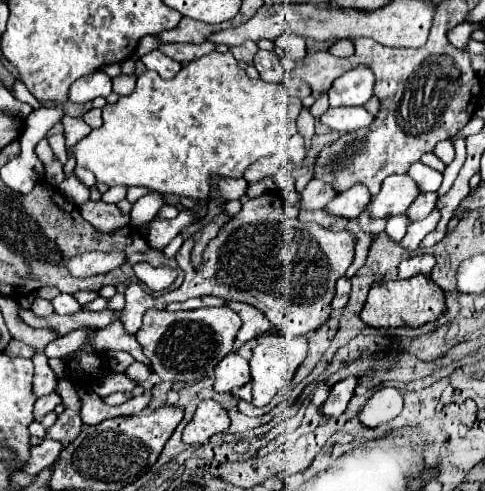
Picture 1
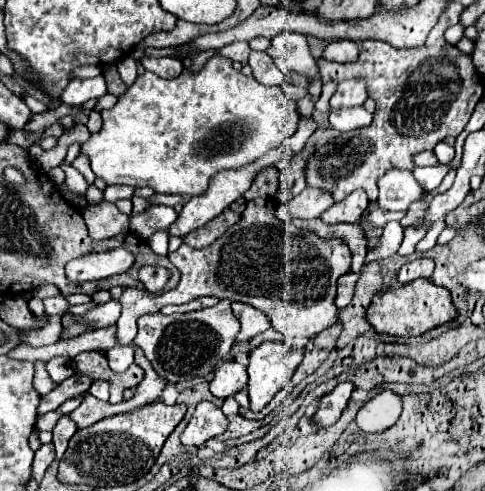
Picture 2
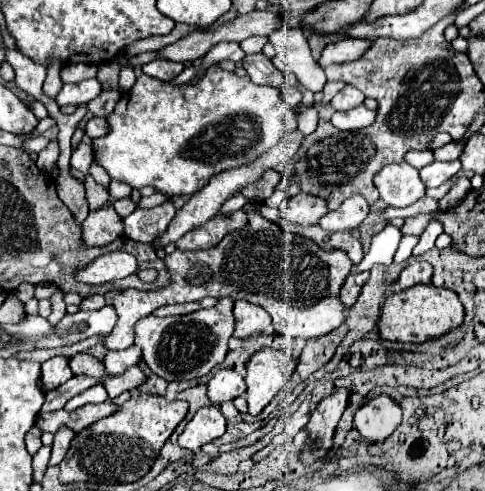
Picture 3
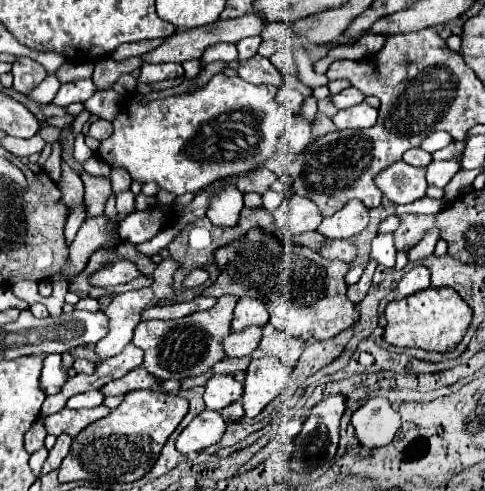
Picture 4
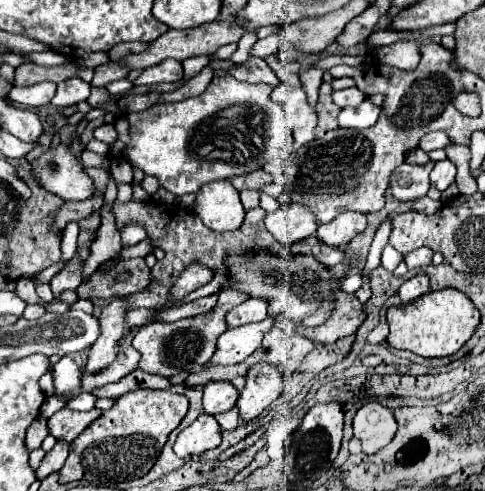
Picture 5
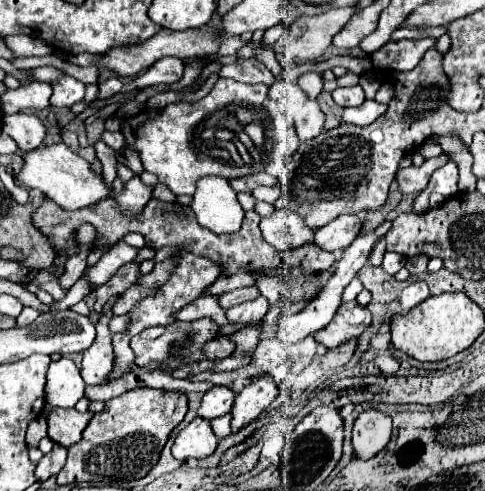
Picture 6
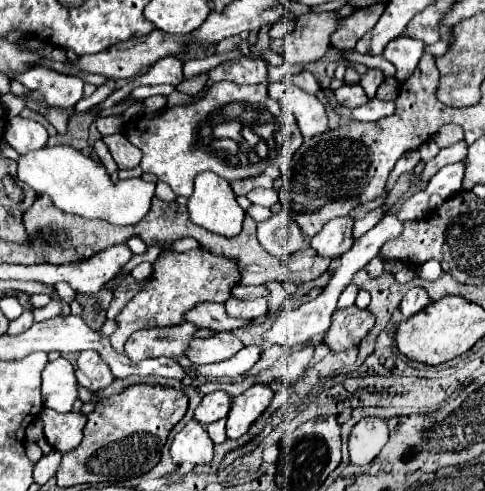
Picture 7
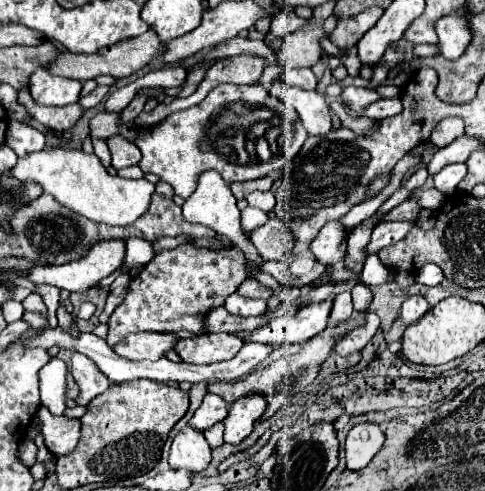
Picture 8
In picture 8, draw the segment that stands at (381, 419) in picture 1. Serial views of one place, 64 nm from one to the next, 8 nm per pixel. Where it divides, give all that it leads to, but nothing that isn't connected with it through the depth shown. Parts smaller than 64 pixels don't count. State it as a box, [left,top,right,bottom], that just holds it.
[346,424,384,470]

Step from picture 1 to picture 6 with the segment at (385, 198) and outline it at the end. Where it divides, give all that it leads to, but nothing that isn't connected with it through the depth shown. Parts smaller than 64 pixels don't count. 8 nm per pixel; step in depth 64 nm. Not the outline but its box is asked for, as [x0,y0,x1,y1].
[396,152,450,196]

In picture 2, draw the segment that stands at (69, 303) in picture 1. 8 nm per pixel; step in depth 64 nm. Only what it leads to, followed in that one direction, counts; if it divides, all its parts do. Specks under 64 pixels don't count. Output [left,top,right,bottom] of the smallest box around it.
[44,296,70,316]

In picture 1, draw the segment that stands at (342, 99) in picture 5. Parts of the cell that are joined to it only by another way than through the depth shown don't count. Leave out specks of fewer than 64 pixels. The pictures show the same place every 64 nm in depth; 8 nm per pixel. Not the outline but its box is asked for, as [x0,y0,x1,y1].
[328,66,374,106]

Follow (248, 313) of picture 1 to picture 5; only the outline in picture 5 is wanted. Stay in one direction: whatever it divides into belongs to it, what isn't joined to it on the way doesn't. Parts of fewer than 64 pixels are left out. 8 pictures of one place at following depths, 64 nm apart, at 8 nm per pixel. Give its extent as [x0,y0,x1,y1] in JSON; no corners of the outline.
[226,298,268,328]

